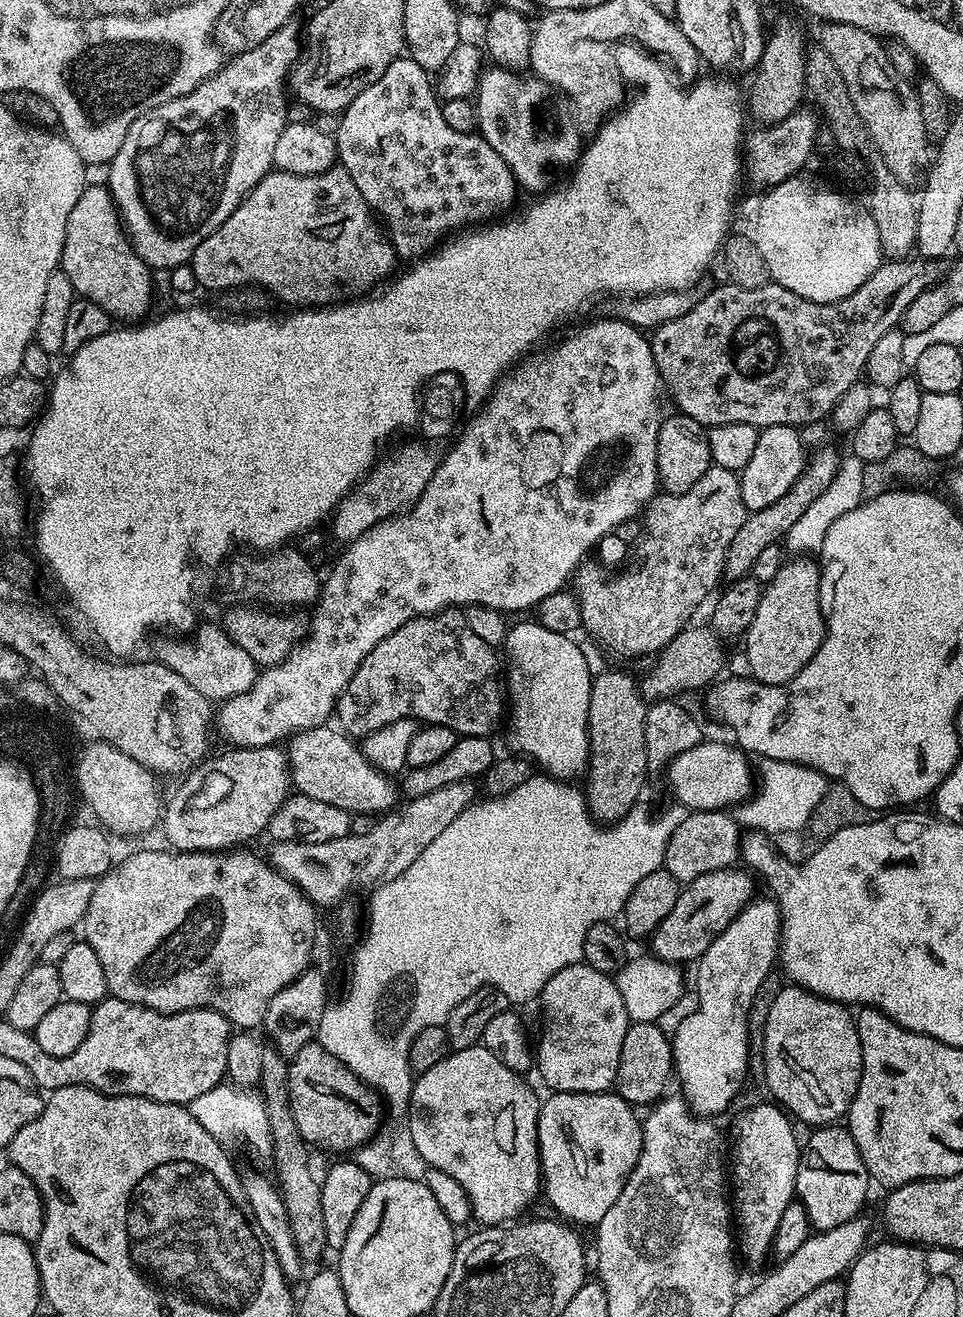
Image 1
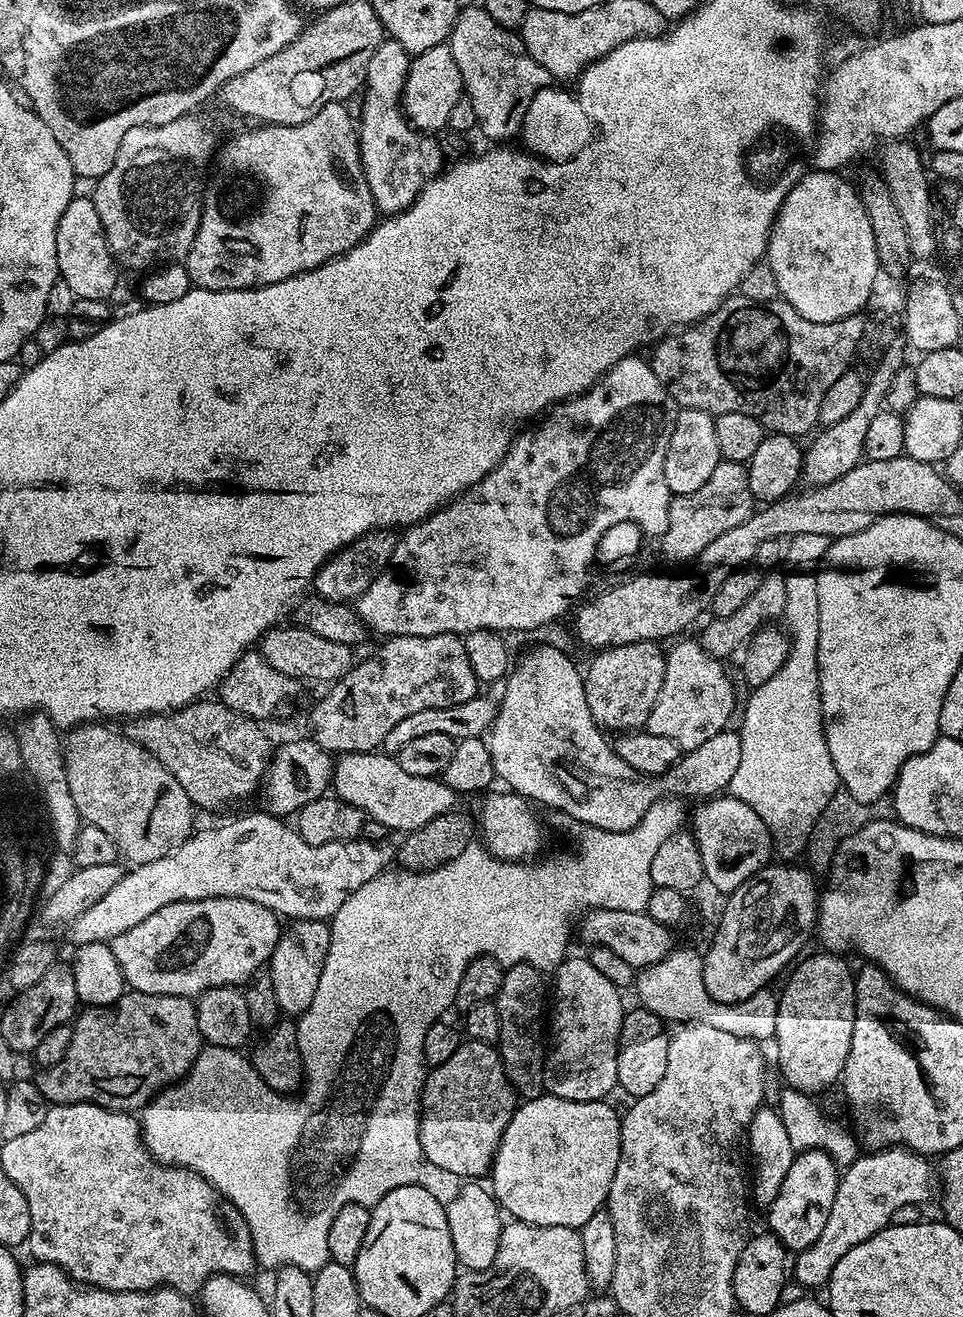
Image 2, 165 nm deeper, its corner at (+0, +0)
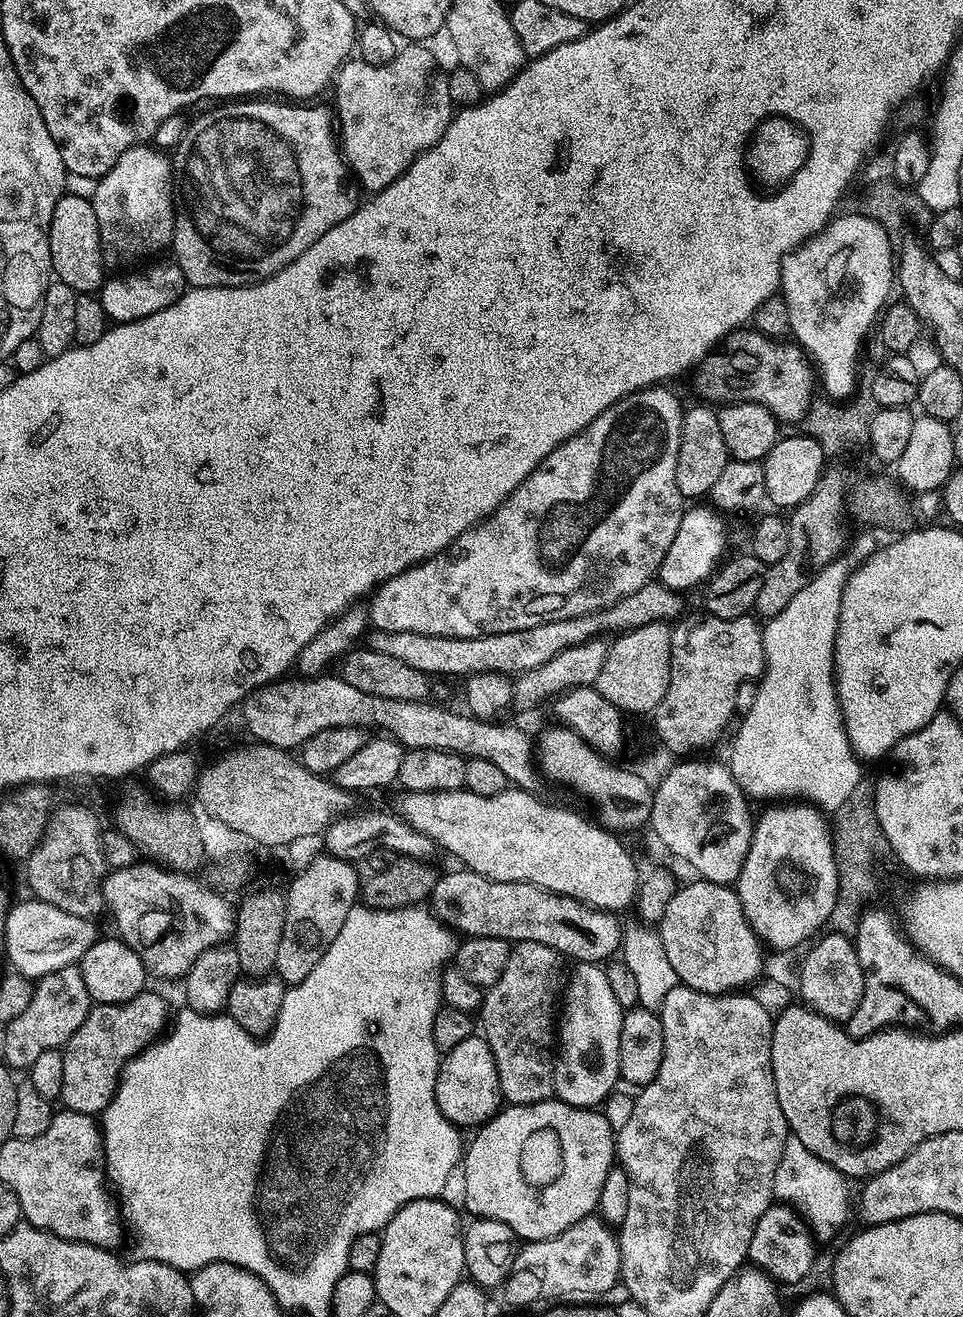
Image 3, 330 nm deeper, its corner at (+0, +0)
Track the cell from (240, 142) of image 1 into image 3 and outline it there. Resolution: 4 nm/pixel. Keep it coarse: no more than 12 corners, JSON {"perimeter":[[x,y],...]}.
{"perimeter":[[128,148],[90,199],[109,261],[171,245],[174,168]]}

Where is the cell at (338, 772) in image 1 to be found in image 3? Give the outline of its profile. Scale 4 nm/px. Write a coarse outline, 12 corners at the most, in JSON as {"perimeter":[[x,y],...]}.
{"perimeter":[[515,786],[413,792],[399,815],[487,880],[620,914],[621,837]]}

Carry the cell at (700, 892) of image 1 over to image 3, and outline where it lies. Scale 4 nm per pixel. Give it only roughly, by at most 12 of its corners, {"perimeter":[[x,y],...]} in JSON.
{"perimeter":[[459,870],[431,911],[465,937],[600,964],[622,924],[535,884]]}

